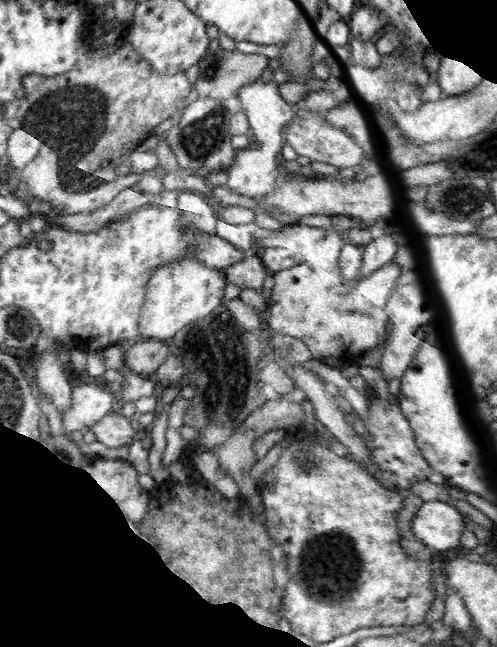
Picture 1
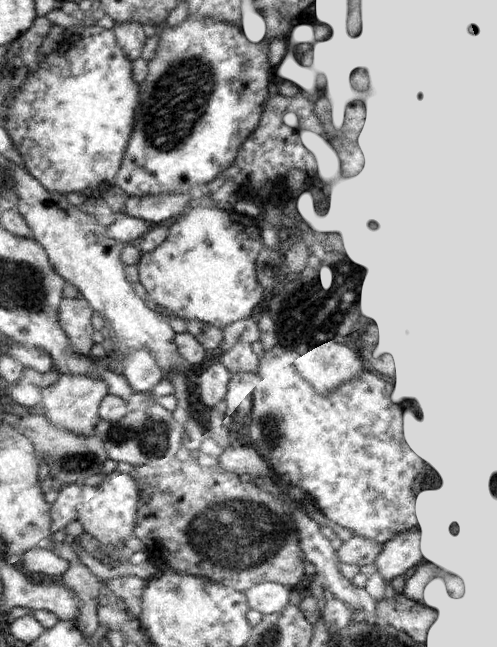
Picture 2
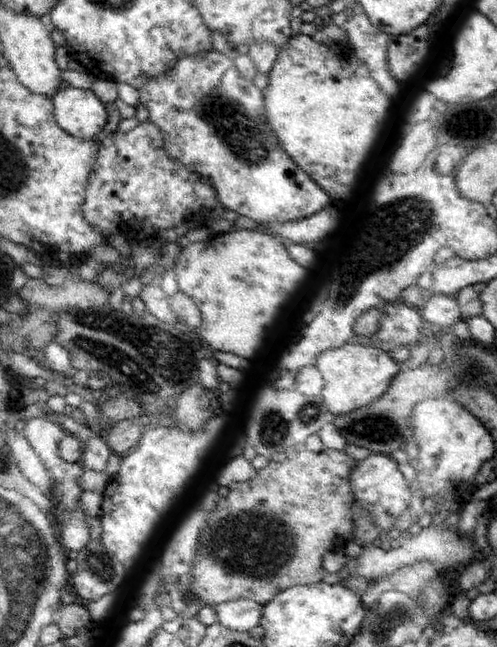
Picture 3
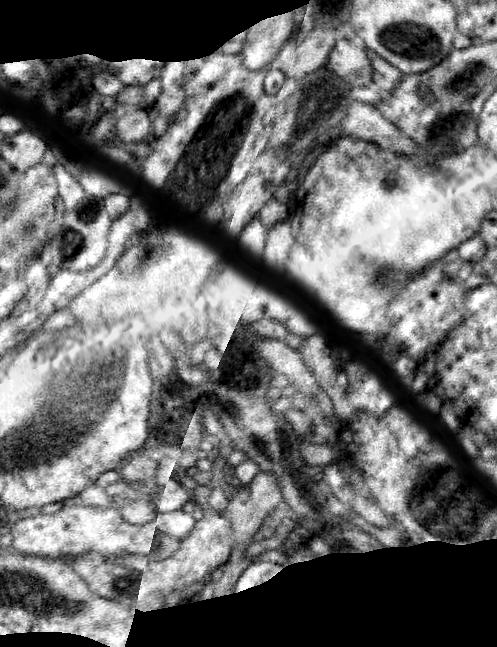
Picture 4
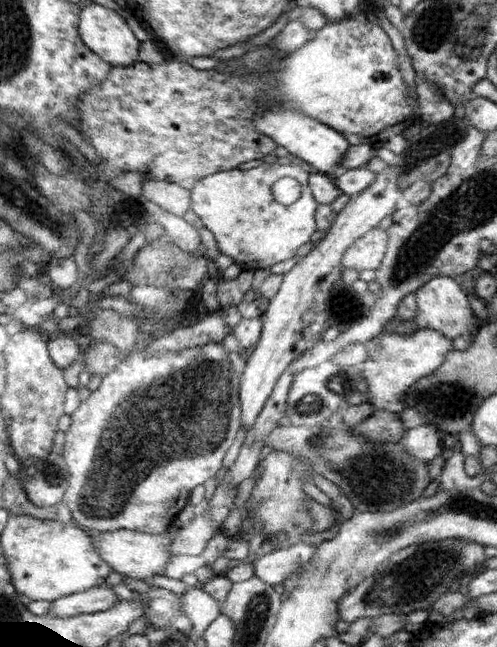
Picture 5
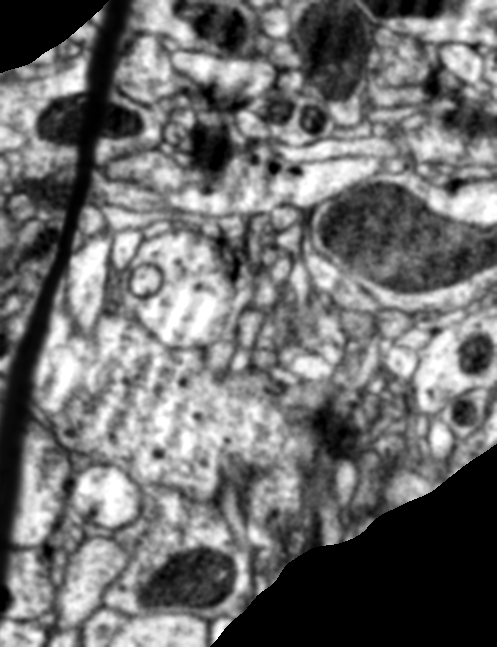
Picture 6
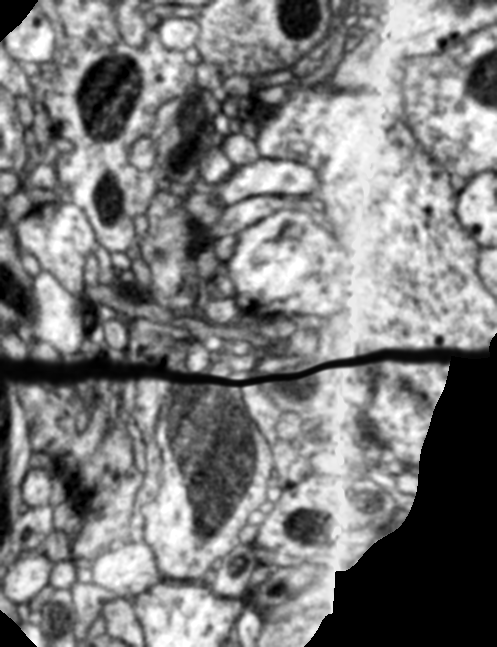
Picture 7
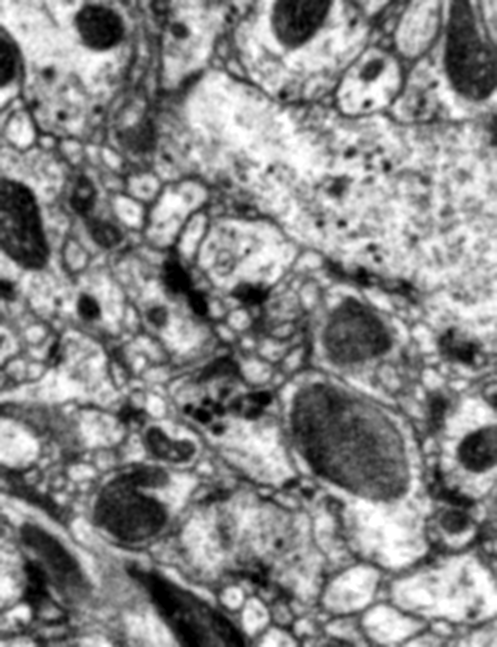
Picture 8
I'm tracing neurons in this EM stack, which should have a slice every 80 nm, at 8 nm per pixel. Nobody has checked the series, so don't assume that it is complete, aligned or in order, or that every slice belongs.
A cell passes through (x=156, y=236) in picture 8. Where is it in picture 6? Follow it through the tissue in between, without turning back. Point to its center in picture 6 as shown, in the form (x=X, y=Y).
(x=89, y=268)

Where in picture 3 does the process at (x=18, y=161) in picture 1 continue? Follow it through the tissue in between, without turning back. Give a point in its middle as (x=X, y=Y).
(x=240, y=616)

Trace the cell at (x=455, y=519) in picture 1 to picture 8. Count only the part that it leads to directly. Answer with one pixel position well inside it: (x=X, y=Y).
(x=372, y=82)

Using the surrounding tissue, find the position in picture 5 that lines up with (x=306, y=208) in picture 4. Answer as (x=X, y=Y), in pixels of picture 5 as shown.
(x=373, y=134)

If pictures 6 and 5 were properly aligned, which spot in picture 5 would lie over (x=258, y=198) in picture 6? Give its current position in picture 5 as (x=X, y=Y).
(x=276, y=321)

